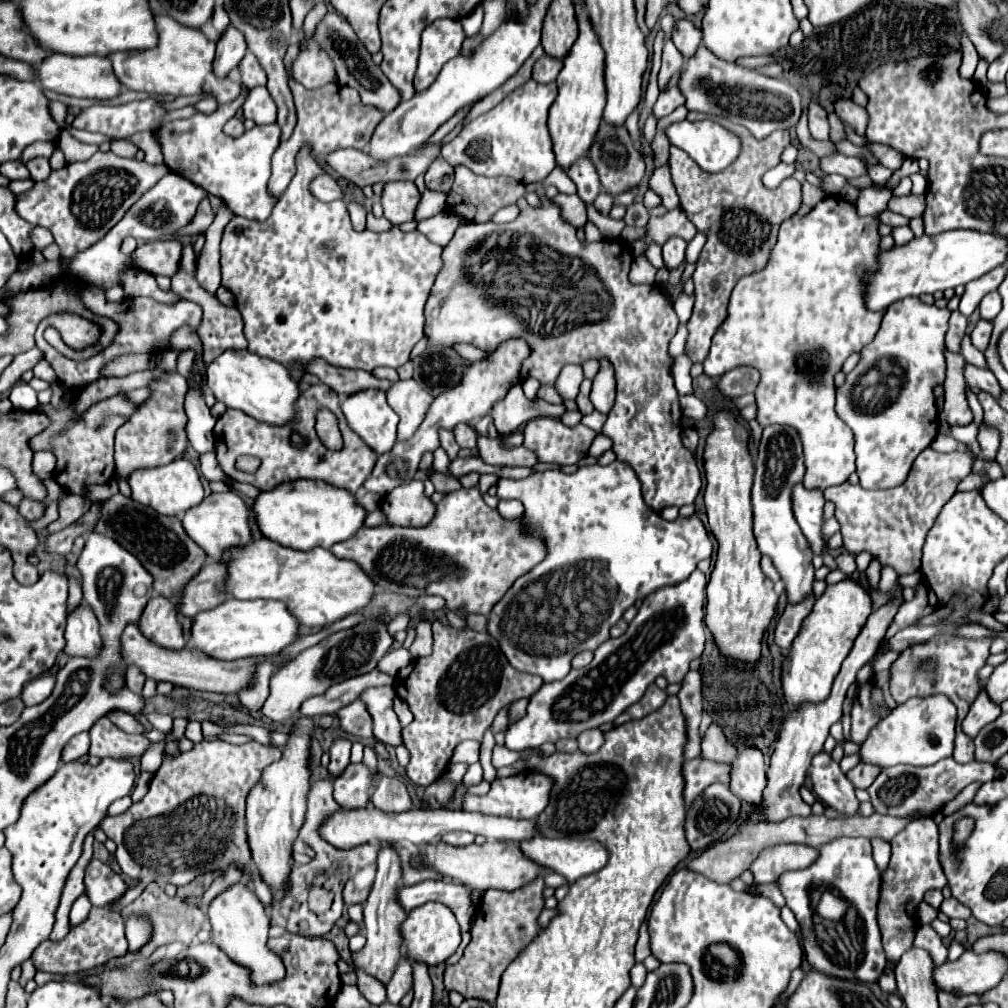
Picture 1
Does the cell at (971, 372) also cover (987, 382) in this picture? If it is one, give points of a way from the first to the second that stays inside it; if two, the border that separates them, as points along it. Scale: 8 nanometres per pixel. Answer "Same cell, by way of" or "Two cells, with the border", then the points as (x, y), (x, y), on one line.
Same cell, by way of (979, 377)

